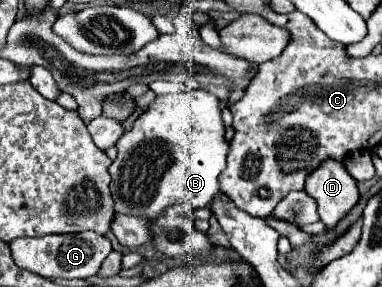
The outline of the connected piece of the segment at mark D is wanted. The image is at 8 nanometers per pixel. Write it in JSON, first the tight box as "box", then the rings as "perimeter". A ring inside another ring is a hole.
{"box":[305,158,359,228],"perimeter":[[[333,158],[325,160],[307,176],[305,192],[317,202],[319,218],[329,228],[359,202],[357,182],[345,166]]]}

